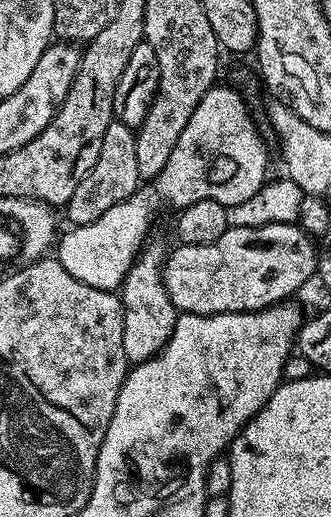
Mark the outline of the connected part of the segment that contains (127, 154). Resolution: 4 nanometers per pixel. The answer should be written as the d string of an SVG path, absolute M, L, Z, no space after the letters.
M114 120L107 128L107 132L103 132L103 144L99 147L99 160L95 160L95 164L87 172L87 176L83 176L83 180L79 180L71 200L67 204L70 223L73 226L91 224L95 220L99 220L99 216L103 216L103 212L107 212L107 208L115 208L115 204L138 193L140 186L137 185L142 185L143 179L139 174L138 161L135 158L135 144L134 127L122 122Z

